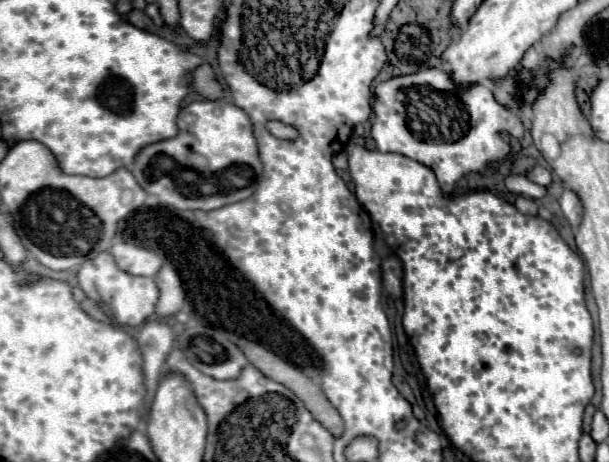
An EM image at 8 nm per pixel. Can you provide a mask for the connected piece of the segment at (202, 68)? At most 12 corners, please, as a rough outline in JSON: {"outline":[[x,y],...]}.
{"outline":[[209,63],[193,71],[193,87],[205,99],[221,99],[219,85]]}

